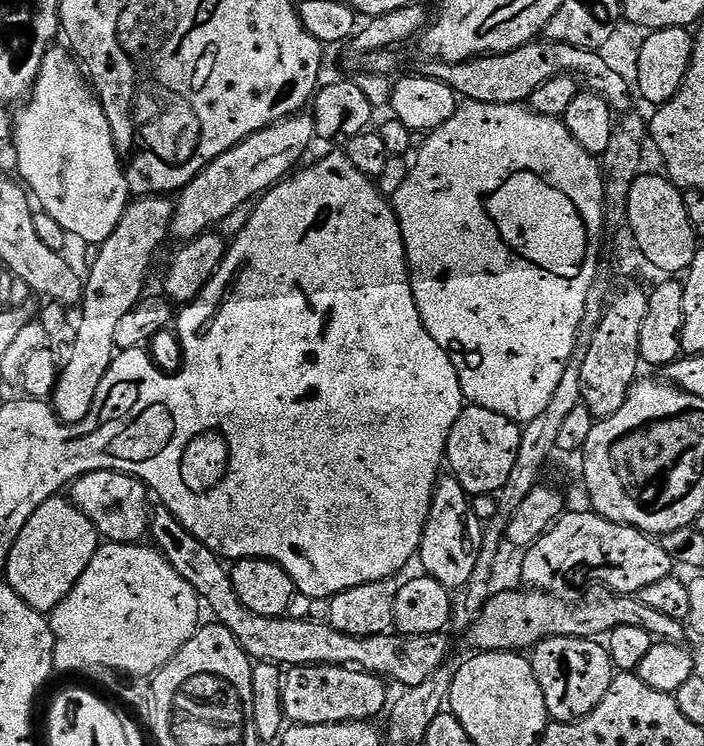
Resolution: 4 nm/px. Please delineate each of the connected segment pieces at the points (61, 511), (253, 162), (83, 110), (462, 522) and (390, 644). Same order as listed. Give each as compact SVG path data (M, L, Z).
M63 495L52 496L46 502L42 502L42 506L38 506L38 510L34 510L30 522L26 522L22 534L18 534L8 555L6 582L35 612L51 613L52 609L59 606L70 594L70 590L74 590L78 578L86 570L86 566L90 566L101 543L100 533L90 522L90 518L86 518L83 510L77 508L71 499L65 498Z
M308 114L287 116L284 120L255 132L253 136L207 164L183 188L175 201L176 212L172 215L171 235L177 236L180 242L187 242L215 229L226 218L226 214L234 214L238 206L255 201L285 179L301 163L299 160L307 154L312 140L316 139L316 127Z
M60 47L49 48L40 67L36 86L23 105L25 108L14 116L14 149L16 160L20 163L19 179L26 185L35 203L46 214L50 214L50 218L54 218L54 222L58 222L58 226L62 226L69 237L76 239L77 236L88 244L99 246L106 238L110 238L110 234L114 234L114 226L118 226L128 208L128 180L124 176L122 161L116 152L110 122L100 97L90 87L83 67L77 63L71 51L67 47Z
M441 479L437 483L436 493L432 496L430 514L420 539L418 564L420 560L424 567L421 569L449 590L463 590L467 586L482 550L484 525L481 518L476 517L471 503L473 504L473 501L468 492L462 490L457 480Z
M160 506L152 513L150 521L150 540L158 551L178 570L190 586L200 595L201 601L213 612L215 619L242 646L242 650L251 656L253 661L279 666L307 666L309 664L338 664L372 672L375 676L400 684L405 689L421 686L430 680L444 664L450 660L448 651L452 644L447 635L435 632L429 636L402 636L385 634L382 636L347 636L334 630L327 622L315 624L315 619L294 620L274 616L259 616L250 610L250 606L242 606L238 594L234 590L231 571L222 563L221 557L211 552L201 540L196 540L178 522L178 518L167 508Z

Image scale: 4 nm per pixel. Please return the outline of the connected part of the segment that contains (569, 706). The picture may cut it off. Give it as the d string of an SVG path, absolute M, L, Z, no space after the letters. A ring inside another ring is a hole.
M555 636L549 640L543 640L535 648L531 649L530 659L534 678L538 678L538 686L542 686L542 698L546 698L546 710L549 717L557 724L570 724L574 720L580 720L583 716L589 716L606 698L606 690L610 690L614 669L612 659L608 656L608 649L599 639L581 638L579 636Z

